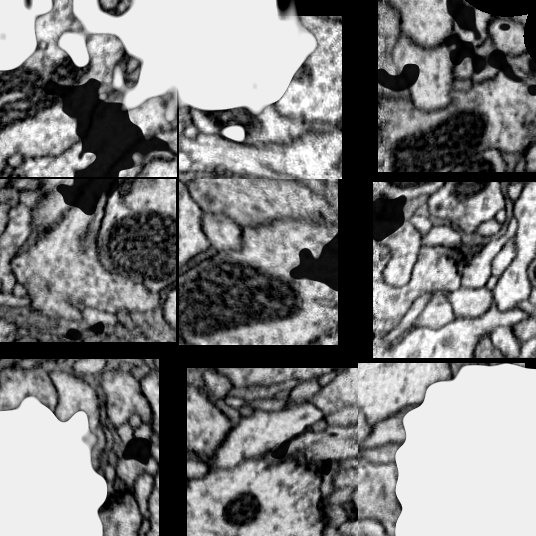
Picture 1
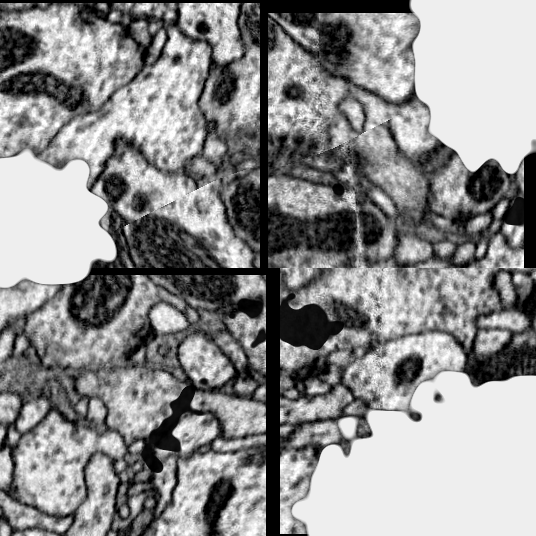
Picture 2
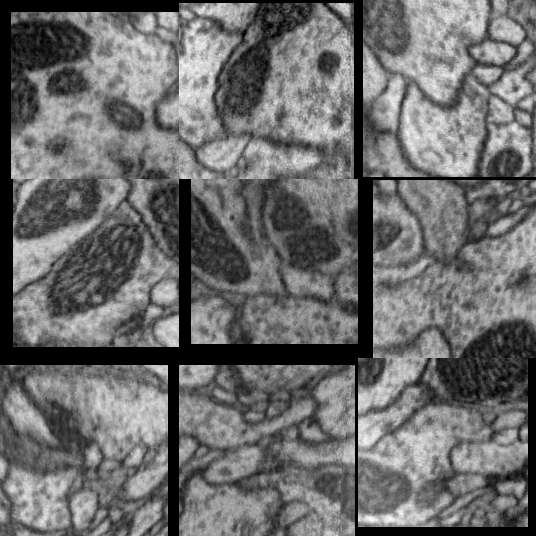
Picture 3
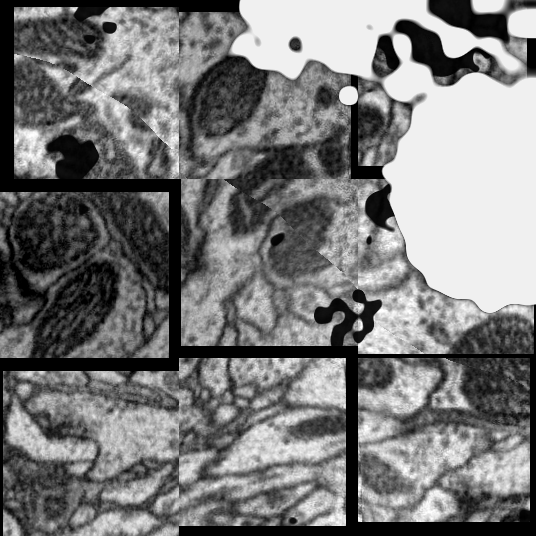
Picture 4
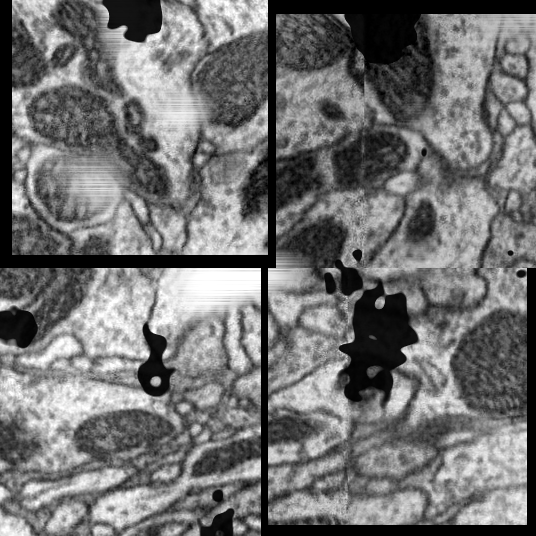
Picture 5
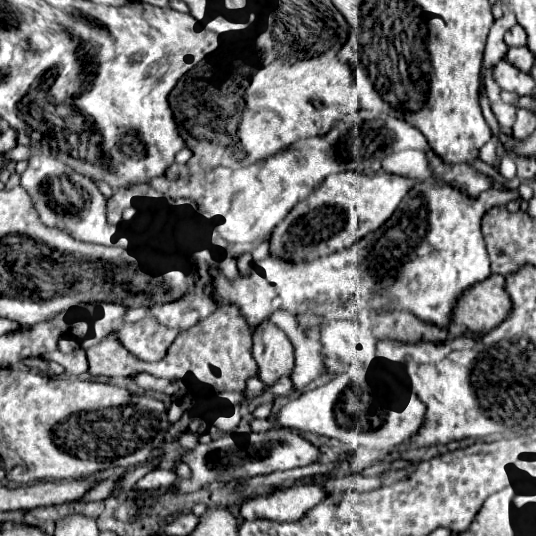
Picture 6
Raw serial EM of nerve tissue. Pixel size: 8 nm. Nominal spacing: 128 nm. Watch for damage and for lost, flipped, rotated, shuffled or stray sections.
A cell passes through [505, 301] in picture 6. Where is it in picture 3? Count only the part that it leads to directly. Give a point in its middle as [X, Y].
[293, 67]

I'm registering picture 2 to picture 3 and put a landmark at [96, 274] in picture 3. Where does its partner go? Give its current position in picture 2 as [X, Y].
[99, 288]

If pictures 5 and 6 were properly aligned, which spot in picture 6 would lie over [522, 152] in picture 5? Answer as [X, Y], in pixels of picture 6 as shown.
[515, 139]

